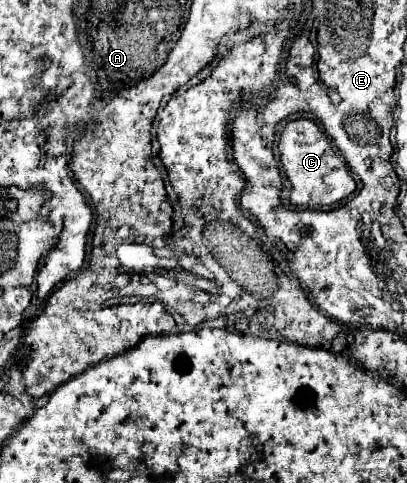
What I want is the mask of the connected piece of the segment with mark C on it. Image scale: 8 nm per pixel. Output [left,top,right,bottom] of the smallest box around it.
[280,119,356,207]

